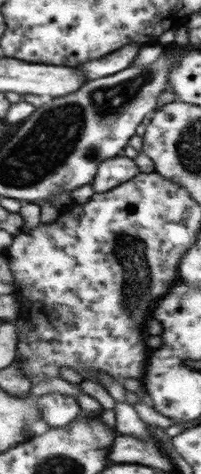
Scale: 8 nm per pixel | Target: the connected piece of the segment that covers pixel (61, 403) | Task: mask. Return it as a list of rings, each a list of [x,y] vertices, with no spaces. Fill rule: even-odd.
[[[50,394],[38,398],[37,403],[38,407],[43,409],[47,428],[65,429],[83,414],[83,407],[79,400],[62,394]]]

